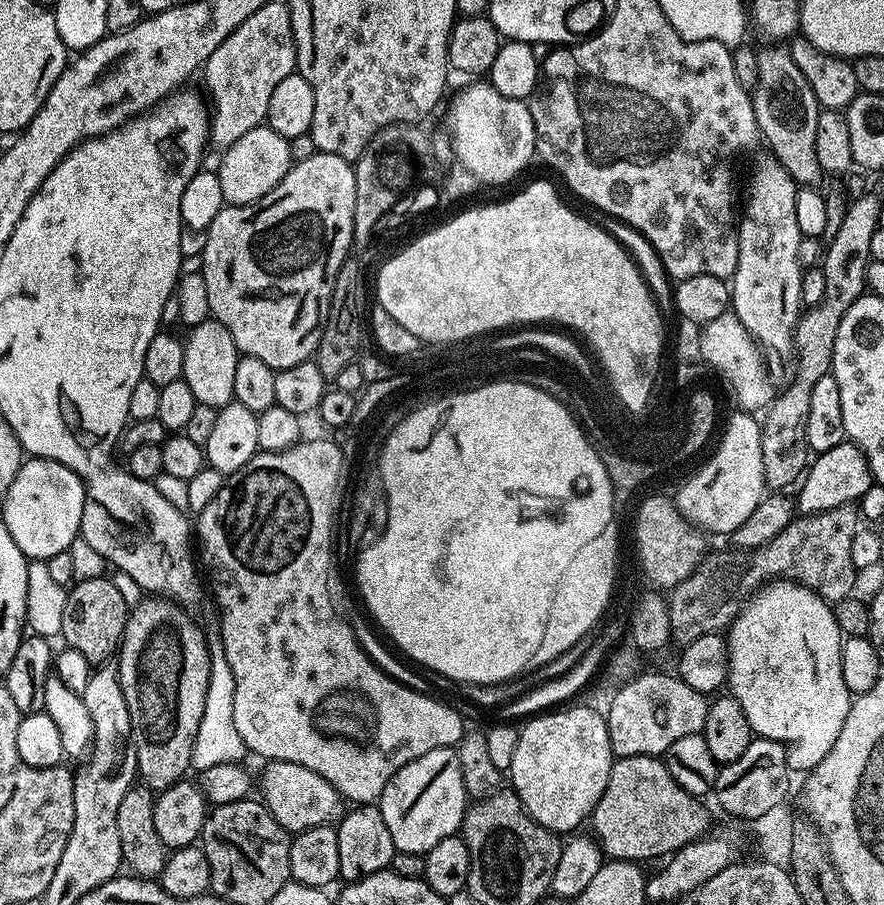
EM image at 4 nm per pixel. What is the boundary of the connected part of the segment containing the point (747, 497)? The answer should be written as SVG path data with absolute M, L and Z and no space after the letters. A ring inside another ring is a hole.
M743 410L728 420L716 453L674 493L677 510L693 529L701 533L734 533L766 495L761 421Z

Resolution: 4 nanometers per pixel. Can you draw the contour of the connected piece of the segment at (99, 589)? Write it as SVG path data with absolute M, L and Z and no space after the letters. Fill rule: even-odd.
M92 576L89 580L77 579L68 588L60 636L69 649L82 654L91 666L107 665L111 661L108 659L117 655L129 611L130 603L114 581L104 576Z

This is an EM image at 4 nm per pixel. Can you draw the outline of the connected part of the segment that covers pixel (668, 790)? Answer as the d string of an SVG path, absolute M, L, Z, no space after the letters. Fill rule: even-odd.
M621 756L613 759L606 790L602 790L602 798L592 811L591 831L600 847L613 860L645 862L644 860L652 860L655 856L664 858L682 846L693 844L695 840L709 835L708 827L712 824L712 816L704 803L701 797L682 790L682 786L670 778L670 770L666 770L663 759L654 756Z

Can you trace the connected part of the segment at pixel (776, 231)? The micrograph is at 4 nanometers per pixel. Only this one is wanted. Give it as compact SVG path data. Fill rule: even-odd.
M775 156L765 157L748 180L748 217L738 228L738 266L730 281L730 308L765 349L787 353L793 347L793 332L802 313L798 258L802 237L794 218L798 185Z

